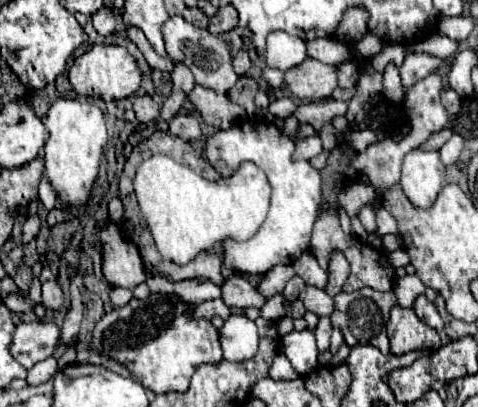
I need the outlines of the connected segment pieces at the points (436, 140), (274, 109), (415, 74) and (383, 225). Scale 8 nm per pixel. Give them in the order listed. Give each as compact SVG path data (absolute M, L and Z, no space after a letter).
M441 130L435 136L429 136L419 148L421 150L439 150L443 146L443 142L449 140L449 136L451 136L451 130Z
M279 98L279 100L273 100L269 106L267 106L269 114L271 116L279 116L279 118L287 118L295 112L295 104L289 100L289 98Z
M415 52L415 54L409 54L403 62L403 66L399 68L401 70L401 80L403 80L403 88L409 88L413 86L415 82L419 82L421 78L429 76L431 72L435 72L439 66L447 64L451 58L437 58L437 56L431 56L431 54L425 54L425 52Z
M383 206L377 208L377 226L379 226L379 234L395 234L397 232L395 218Z

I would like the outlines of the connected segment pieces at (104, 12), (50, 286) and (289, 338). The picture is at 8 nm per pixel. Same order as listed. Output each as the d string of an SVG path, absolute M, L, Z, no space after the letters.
M101 8L101 10L97 10L93 14L93 26L101 36L113 34L115 32L115 24L117 24L117 20L115 20L115 14L113 14L111 8Z
M57 280L43 282L43 300L41 300L41 304L43 304L45 308L51 308L51 310L63 308L63 304L65 304L65 294L63 294L63 290L61 290L61 286L59 286Z
M293 330L285 334L281 338L281 350L301 376L307 376L309 372L315 370L317 344L315 344L315 334L311 330L305 330L305 332Z

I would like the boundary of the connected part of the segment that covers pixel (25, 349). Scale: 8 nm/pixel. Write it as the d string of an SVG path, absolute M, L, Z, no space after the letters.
M23 322L17 326L11 354L21 366L29 370L53 354L59 338L61 330L55 322Z

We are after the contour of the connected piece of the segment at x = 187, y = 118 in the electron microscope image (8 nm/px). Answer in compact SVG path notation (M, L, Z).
M179 112L169 120L169 134L183 138L183 140L195 140L201 136L201 128L199 128L199 120L195 114L185 114Z

